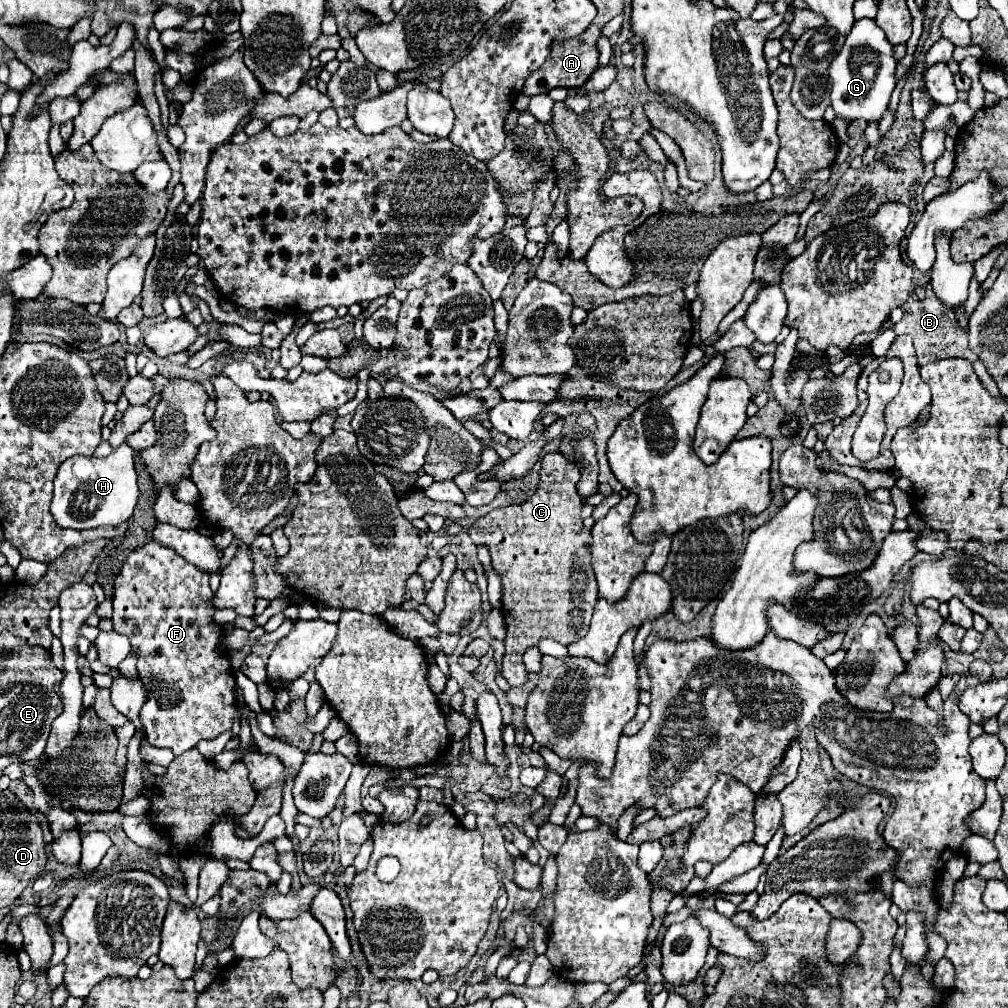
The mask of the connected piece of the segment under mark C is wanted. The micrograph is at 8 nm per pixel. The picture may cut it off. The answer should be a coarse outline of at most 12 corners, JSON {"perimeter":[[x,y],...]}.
{"perimeter":[[542,458],[522,500],[468,528],[508,630],[502,676],[544,636],[590,626],[598,584],[580,470]]}

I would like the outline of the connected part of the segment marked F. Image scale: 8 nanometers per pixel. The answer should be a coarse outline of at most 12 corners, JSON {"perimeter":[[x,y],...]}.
{"perimeter":[[154,540],[116,576],[114,628],[176,756],[230,730],[208,574]]}

